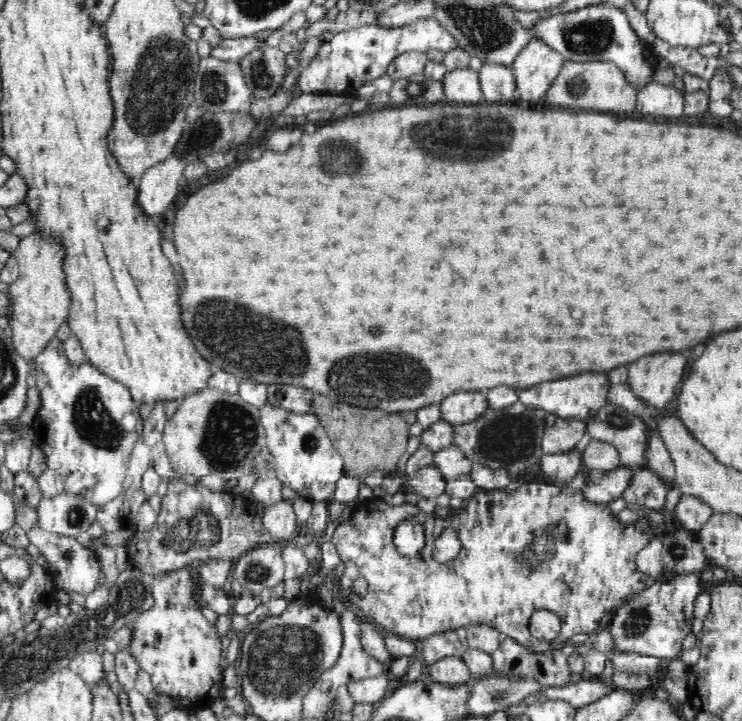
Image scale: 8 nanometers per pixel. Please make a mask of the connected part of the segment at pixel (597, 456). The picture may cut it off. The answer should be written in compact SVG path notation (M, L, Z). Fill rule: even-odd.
M587 438L580 450L583 469L601 473L621 467L618 449L611 444Z

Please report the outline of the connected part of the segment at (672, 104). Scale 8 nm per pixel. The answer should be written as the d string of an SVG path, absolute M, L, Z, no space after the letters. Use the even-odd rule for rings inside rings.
M652 81L639 90L635 110L656 116L682 116L686 97L674 84L665 85Z

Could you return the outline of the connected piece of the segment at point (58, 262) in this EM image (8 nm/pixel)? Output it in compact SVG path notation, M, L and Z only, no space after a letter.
M38 229L29 236L20 239L18 248L13 252L13 255L18 261L19 275L18 280L9 285L8 293L11 298L11 312L8 316L9 332L16 352L26 361L32 361L42 352L46 344L57 335L58 329L69 317L71 294L66 284L66 275L63 269L67 252L63 240L59 236L53 236L47 232L43 234Z

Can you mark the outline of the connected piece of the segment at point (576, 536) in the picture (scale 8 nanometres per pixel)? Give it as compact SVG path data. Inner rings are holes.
M532 482L532 484L522 485L513 491L508 489L478 490L464 506L452 509L444 519L438 519L434 515L426 516L426 514L422 514L422 524L420 525L424 527L424 548L416 556L404 556L397 551L396 545L393 543L395 526L408 518L416 518L419 512L420 509L418 509L417 504L404 502L401 505L394 505L387 502L386 498L374 496L368 500L358 501L353 517L342 521L335 528L333 537L331 538L342 561L338 581L342 596L345 599L344 602L359 619L370 622L385 634L396 635L416 642L426 640L429 636L439 632L453 631L460 627L467 627L468 625L482 624L498 629L502 636L517 640L518 643L524 645L529 650L540 652L540 650L549 650L551 645L548 640L540 640L532 636L529 624L534 612L538 612L538 610L554 612L561 621L559 635L562 640L572 638L572 636L576 636L577 634L594 635L594 633L602 629L601 625L606 616L620 609L624 603L628 602L631 596L638 596L642 591L645 591L649 586L656 583L656 576L640 572L635 561L640 550L653 538L652 523L649 519L645 517L633 523L620 522L607 503L592 503L592 501L588 501L588 499L582 497L580 490L573 487L560 487L558 485ZM448 529L456 531L456 535L460 539L461 550L458 552L458 556L454 556L452 560L440 562L434 558L434 545L436 539ZM359 577L363 577L367 581L366 594L362 594L362 596L356 595L353 589L354 581Z

